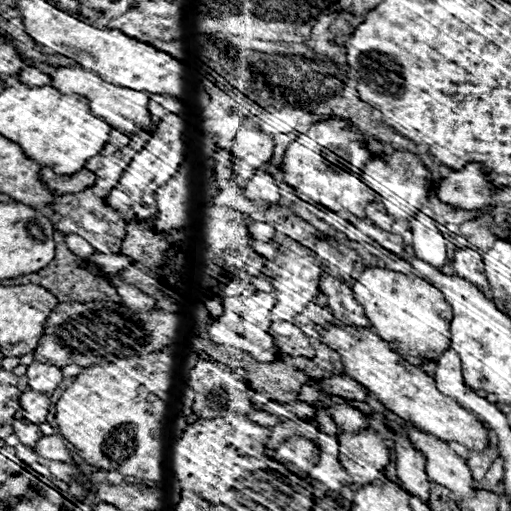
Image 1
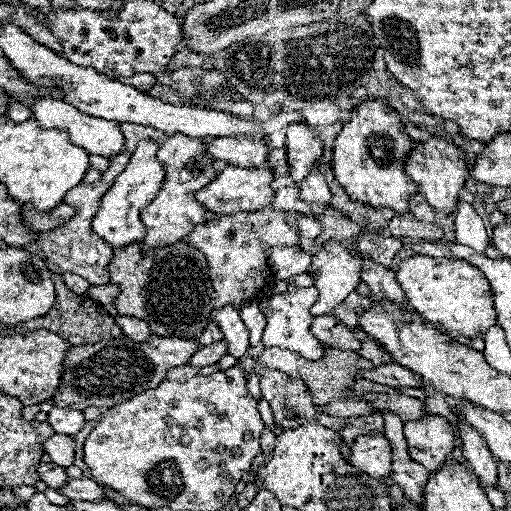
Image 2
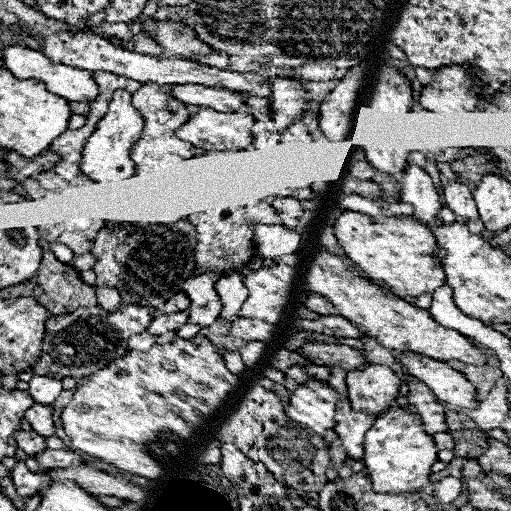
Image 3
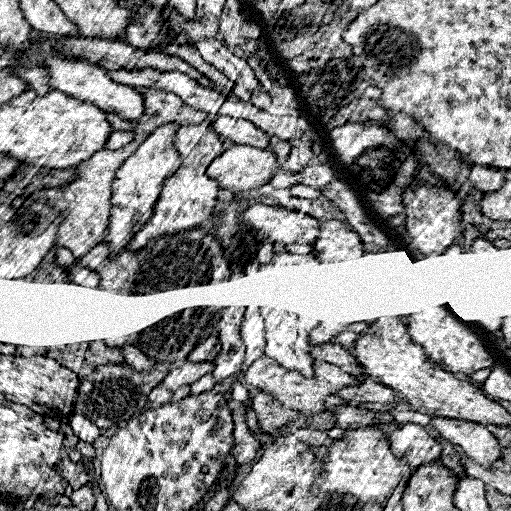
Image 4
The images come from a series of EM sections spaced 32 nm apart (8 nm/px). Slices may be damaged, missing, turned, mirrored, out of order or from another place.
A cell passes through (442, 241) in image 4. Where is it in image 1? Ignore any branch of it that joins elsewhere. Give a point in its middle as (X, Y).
(401, 180)

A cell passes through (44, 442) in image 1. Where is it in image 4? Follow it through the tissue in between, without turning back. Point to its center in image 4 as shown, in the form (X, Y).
(84, 499)

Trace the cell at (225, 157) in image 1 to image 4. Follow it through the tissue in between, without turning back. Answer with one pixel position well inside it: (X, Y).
(279, 147)

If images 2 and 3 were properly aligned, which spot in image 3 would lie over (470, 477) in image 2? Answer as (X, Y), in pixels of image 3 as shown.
(415, 421)

